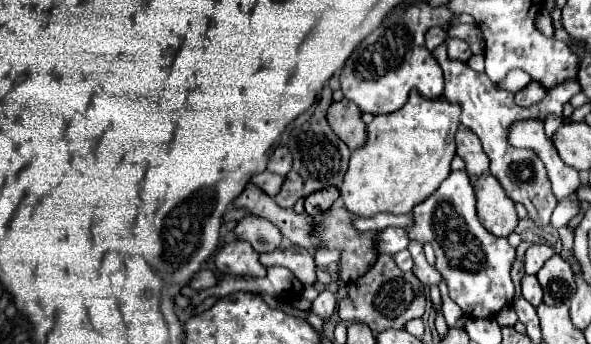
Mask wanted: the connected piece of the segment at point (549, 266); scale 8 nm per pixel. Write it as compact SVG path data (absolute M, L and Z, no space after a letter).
M555 254L537 274L539 284L543 288L543 302L549 306L567 304L575 294L575 280L571 266Z

